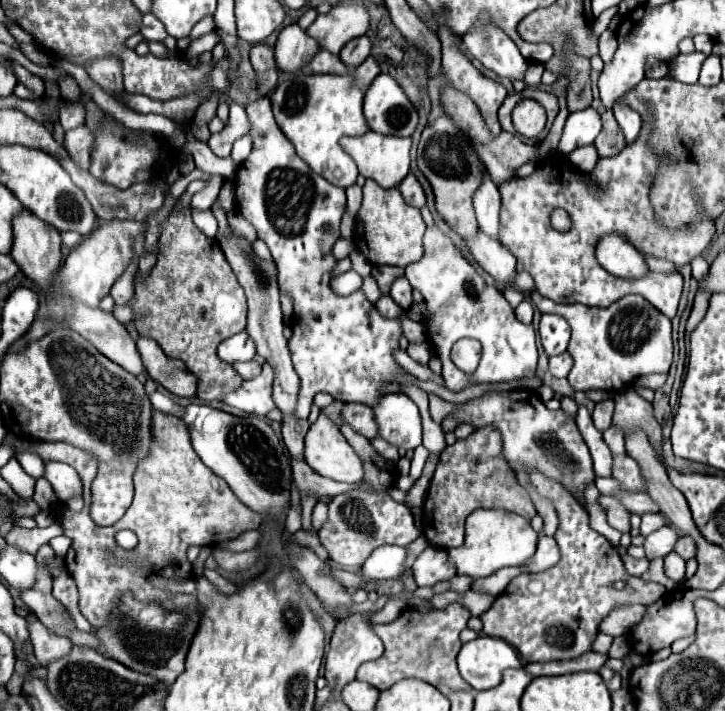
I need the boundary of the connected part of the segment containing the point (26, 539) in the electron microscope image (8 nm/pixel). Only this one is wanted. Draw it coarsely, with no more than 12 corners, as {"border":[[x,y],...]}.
{"border":[[57,523],[35,529],[13,527],[9,543],[35,555],[41,545],[61,535]]}

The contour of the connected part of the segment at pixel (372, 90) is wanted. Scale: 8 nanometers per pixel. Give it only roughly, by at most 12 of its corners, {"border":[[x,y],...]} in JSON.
{"border":[[381,73],[367,89],[369,127],[411,137],[419,123],[401,85]]}

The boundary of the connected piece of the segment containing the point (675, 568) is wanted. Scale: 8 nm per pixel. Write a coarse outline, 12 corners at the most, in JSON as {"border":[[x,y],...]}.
{"border":[[675,551],[665,557],[665,575],[685,579],[685,561]]}

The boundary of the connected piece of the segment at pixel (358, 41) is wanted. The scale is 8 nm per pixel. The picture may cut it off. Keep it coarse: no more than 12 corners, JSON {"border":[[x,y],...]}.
{"border":[[367,35],[351,39],[339,53],[347,67],[359,67],[371,55]]}

